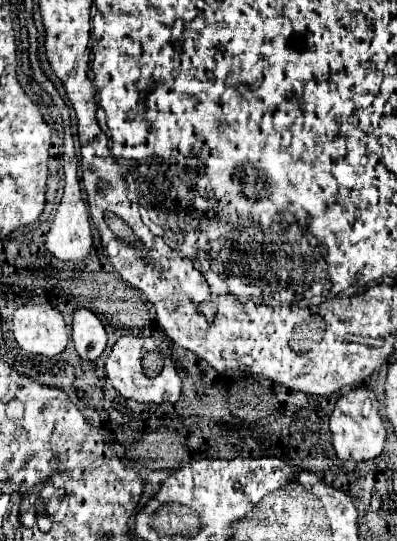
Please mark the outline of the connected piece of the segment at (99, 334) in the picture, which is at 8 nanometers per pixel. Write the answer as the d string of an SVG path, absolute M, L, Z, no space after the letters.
M81 308L73 314L73 342L77 354L85 360L97 360L107 346L105 326L87 308Z

